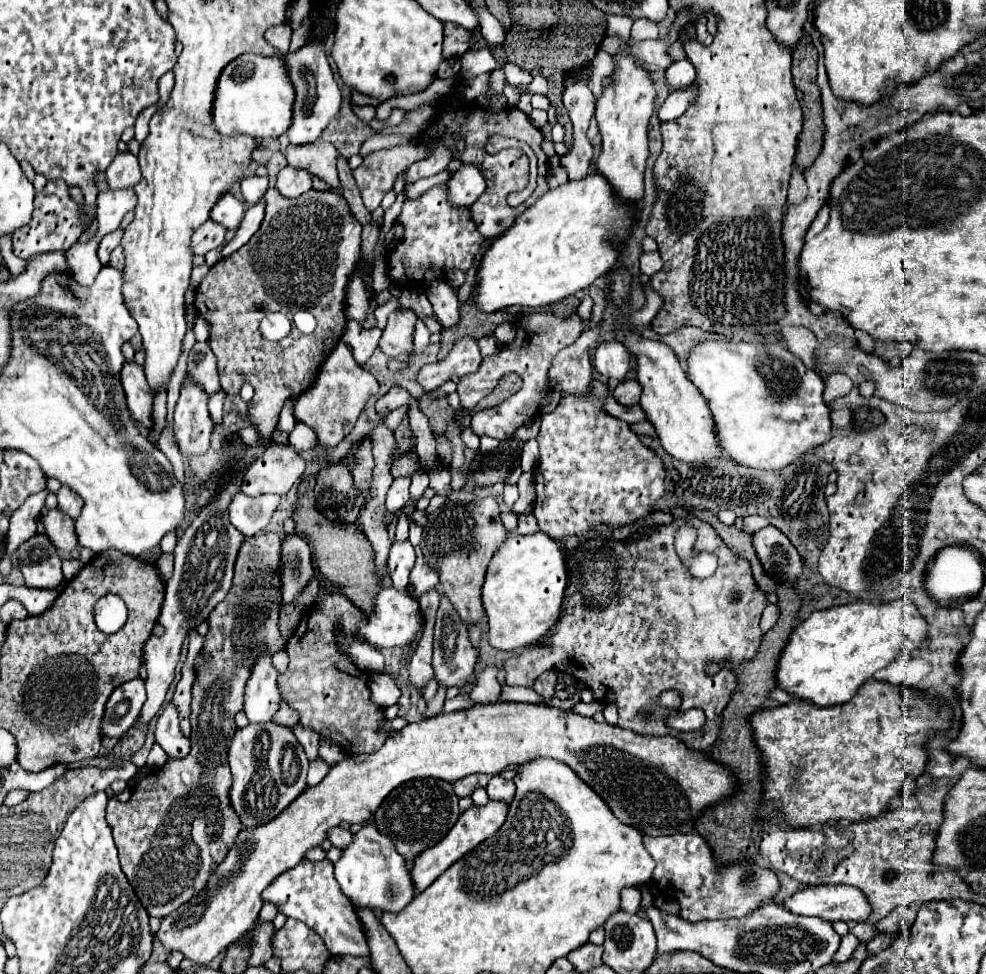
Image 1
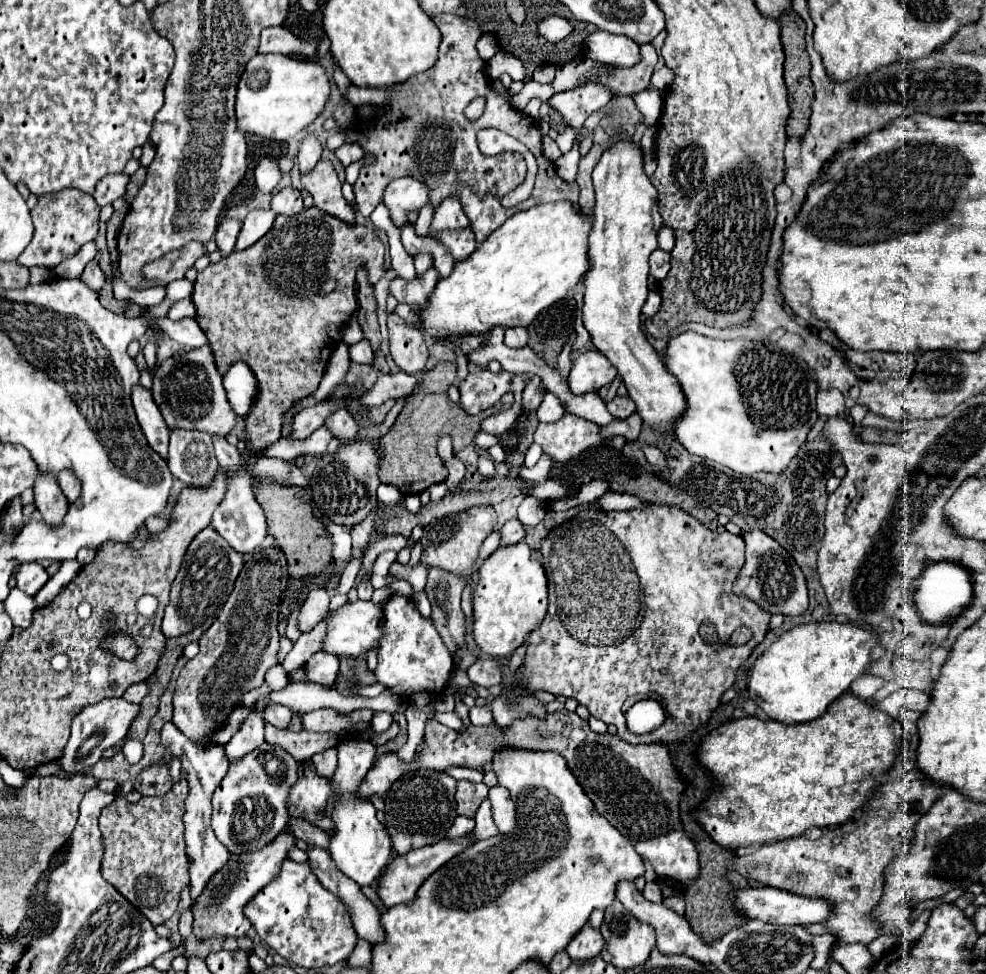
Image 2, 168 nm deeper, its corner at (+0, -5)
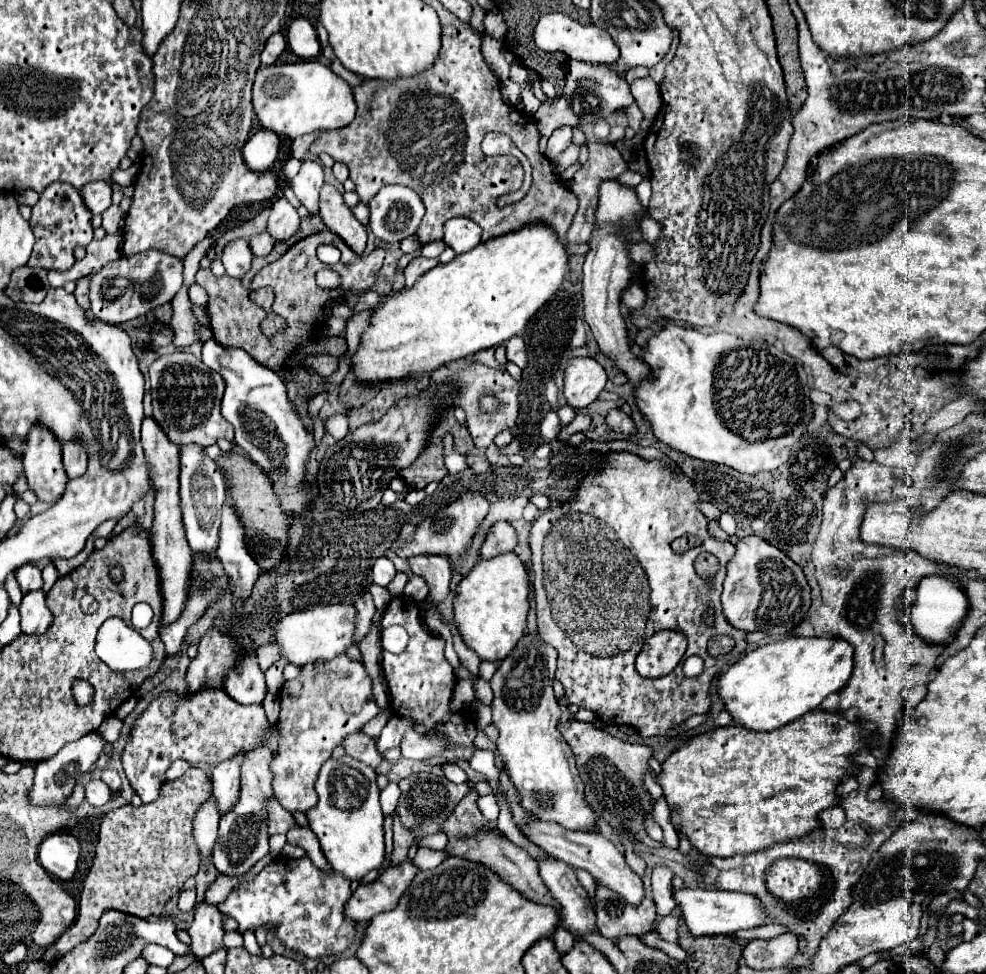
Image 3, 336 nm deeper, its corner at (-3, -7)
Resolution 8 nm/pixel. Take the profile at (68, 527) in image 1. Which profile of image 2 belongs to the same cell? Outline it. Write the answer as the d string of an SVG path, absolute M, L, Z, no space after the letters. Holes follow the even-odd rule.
M37 474L37 484L33 484L33 492L35 492L35 506L41 512L43 520L47 524L61 524L69 502L65 498L65 494L61 492L61 488L57 486L57 480L51 474Z

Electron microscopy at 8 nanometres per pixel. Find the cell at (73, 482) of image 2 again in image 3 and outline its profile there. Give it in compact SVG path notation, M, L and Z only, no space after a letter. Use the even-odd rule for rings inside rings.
M64 444L62 460L64 460L64 470L70 480L84 476L88 458L86 458L84 448L80 448L80 444Z

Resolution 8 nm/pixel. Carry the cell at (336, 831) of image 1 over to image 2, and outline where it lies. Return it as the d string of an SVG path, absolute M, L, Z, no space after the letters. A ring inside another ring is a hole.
M289 818L287 830L289 830L295 838L299 838L299 840L303 840L303 842L307 842L307 844L321 846L321 848L327 848L327 846L329 846L329 834L323 832L321 828L317 828L317 826L313 826L313 824L305 822L303 818Z

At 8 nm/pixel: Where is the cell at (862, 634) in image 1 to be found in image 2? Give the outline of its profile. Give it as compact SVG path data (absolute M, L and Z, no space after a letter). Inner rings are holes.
M815 622L793 626L783 632L749 668L747 698L771 720L785 724L809 722L825 714L827 706L847 692L849 684L867 672L873 658L869 652L879 636L863 626L839 622Z

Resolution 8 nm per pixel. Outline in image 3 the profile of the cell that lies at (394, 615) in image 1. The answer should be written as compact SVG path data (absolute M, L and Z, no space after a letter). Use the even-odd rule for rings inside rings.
M318 604L308 610L298 610L288 614L280 626L276 628L276 642L282 648L282 656L292 664L308 664L316 660L332 660L338 654L344 654L350 646L354 646L354 630L356 630L356 606L346 604Z

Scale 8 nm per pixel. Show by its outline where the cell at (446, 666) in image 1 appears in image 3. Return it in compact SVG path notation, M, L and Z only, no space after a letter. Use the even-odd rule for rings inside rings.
M424 554L408 560L414 574L422 576L428 584L430 598L434 602L444 602L450 594L450 580L452 580L452 566L448 560L436 554Z

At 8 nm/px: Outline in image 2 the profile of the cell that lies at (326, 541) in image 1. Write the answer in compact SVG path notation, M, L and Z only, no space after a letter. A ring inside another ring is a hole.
M253 482L253 492L267 518L267 534L275 538L275 546L283 550L291 578L321 572L331 560L331 538L323 524L313 516L307 488L285 486L279 482Z

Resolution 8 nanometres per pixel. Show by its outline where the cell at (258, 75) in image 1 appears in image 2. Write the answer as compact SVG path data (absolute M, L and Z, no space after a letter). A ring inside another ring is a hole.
M257 54L249 60L237 90L237 126L241 132L273 140L289 140L323 112L331 96L331 82L319 62L295 60L281 54Z

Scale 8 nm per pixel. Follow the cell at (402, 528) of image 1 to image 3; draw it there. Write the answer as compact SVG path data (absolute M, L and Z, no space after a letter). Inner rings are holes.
M372 583L369 592L372 594L375 608L383 611L391 600L388 590L385 587Z

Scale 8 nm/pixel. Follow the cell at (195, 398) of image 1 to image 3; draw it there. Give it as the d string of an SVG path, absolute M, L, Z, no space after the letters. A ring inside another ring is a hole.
M200 444L180 446L180 506L184 516L186 538L194 552L216 550L222 502L224 502L224 480L216 460L212 460L204 452L204 446Z

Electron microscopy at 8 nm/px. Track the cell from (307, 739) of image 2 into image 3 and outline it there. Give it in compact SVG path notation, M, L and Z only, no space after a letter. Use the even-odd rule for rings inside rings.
M208 688L204 692L182 698L172 692L164 692L154 698L146 712L134 722L130 740L124 748L128 752L122 756L122 764L134 792L142 798L144 804L150 804L160 796L162 786L168 782L166 770L174 760L178 760L176 750L180 750L182 760L188 760L194 766L216 766L222 760L232 758L238 750L256 748L264 740L268 740L270 752L278 752L280 730L268 722L260 704L242 706L218 688Z

